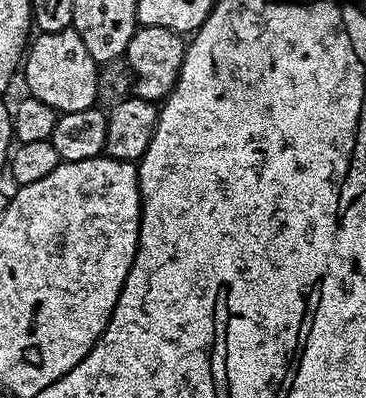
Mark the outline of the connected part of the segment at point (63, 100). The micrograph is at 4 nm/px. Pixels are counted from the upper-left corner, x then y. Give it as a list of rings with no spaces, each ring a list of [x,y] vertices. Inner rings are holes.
[[[72,26],[61,32],[39,32],[22,60],[22,79],[24,75],[27,94],[42,101],[42,105],[50,105],[57,113],[86,109],[96,103],[97,70],[94,57],[90,57],[82,37],[78,37]]]

